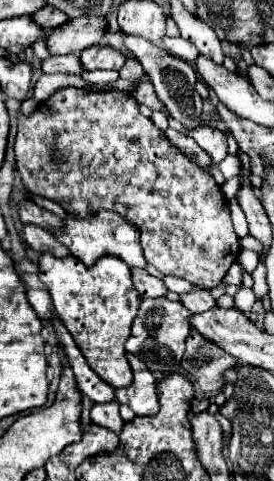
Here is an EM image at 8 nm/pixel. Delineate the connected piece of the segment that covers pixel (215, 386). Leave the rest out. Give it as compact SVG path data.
M192 331L186 341L182 367L202 391L214 393L224 387L224 373L236 367L236 357L226 353L208 337L202 337L198 331Z

